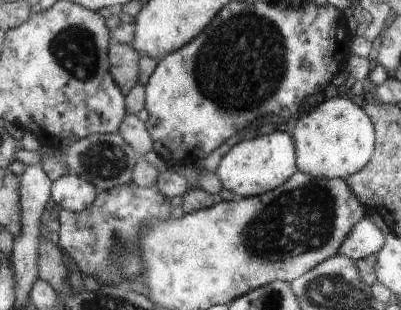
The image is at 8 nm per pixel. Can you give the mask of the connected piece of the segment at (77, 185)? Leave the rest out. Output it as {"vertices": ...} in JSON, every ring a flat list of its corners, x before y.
{"vertices":[[66,174,53,185,53,203,58,203,74,213,90,209,98,199,100,190,80,174]]}

